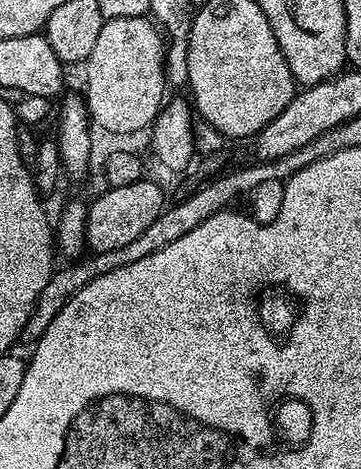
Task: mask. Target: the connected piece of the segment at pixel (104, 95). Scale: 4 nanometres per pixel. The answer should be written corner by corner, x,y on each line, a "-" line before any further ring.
146,16
135,18
113,18
106,20
97,37
96,47
90,53
85,64
84,99
87,100
87,112
92,124
103,127
114,133
137,135
138,132
150,128
157,117
165,99
163,97
166,82
166,46
162,32
158,26

